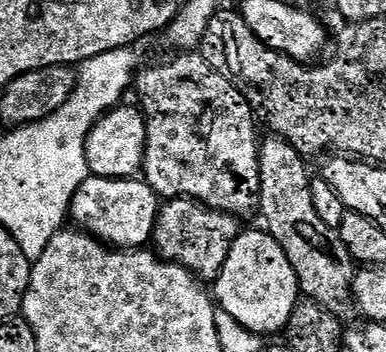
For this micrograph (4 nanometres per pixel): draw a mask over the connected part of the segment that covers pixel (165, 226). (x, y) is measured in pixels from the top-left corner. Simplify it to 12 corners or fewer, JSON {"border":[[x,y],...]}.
{"border":[[193,199],[155,218],[160,259],[213,281],[240,220]]}

